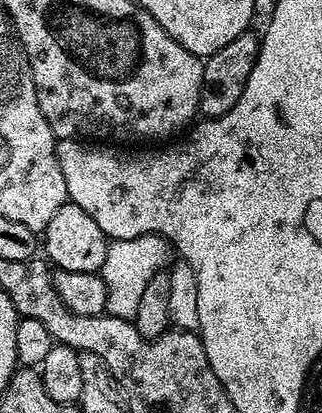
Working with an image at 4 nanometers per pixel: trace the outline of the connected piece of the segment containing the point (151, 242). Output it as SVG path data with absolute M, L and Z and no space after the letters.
M157 232L142 234L136 238L112 239L108 243L105 262L99 273L106 284L106 313L110 317L134 320L146 285L155 274L160 273L168 265L167 257L172 257L172 254L173 250L167 239Z

